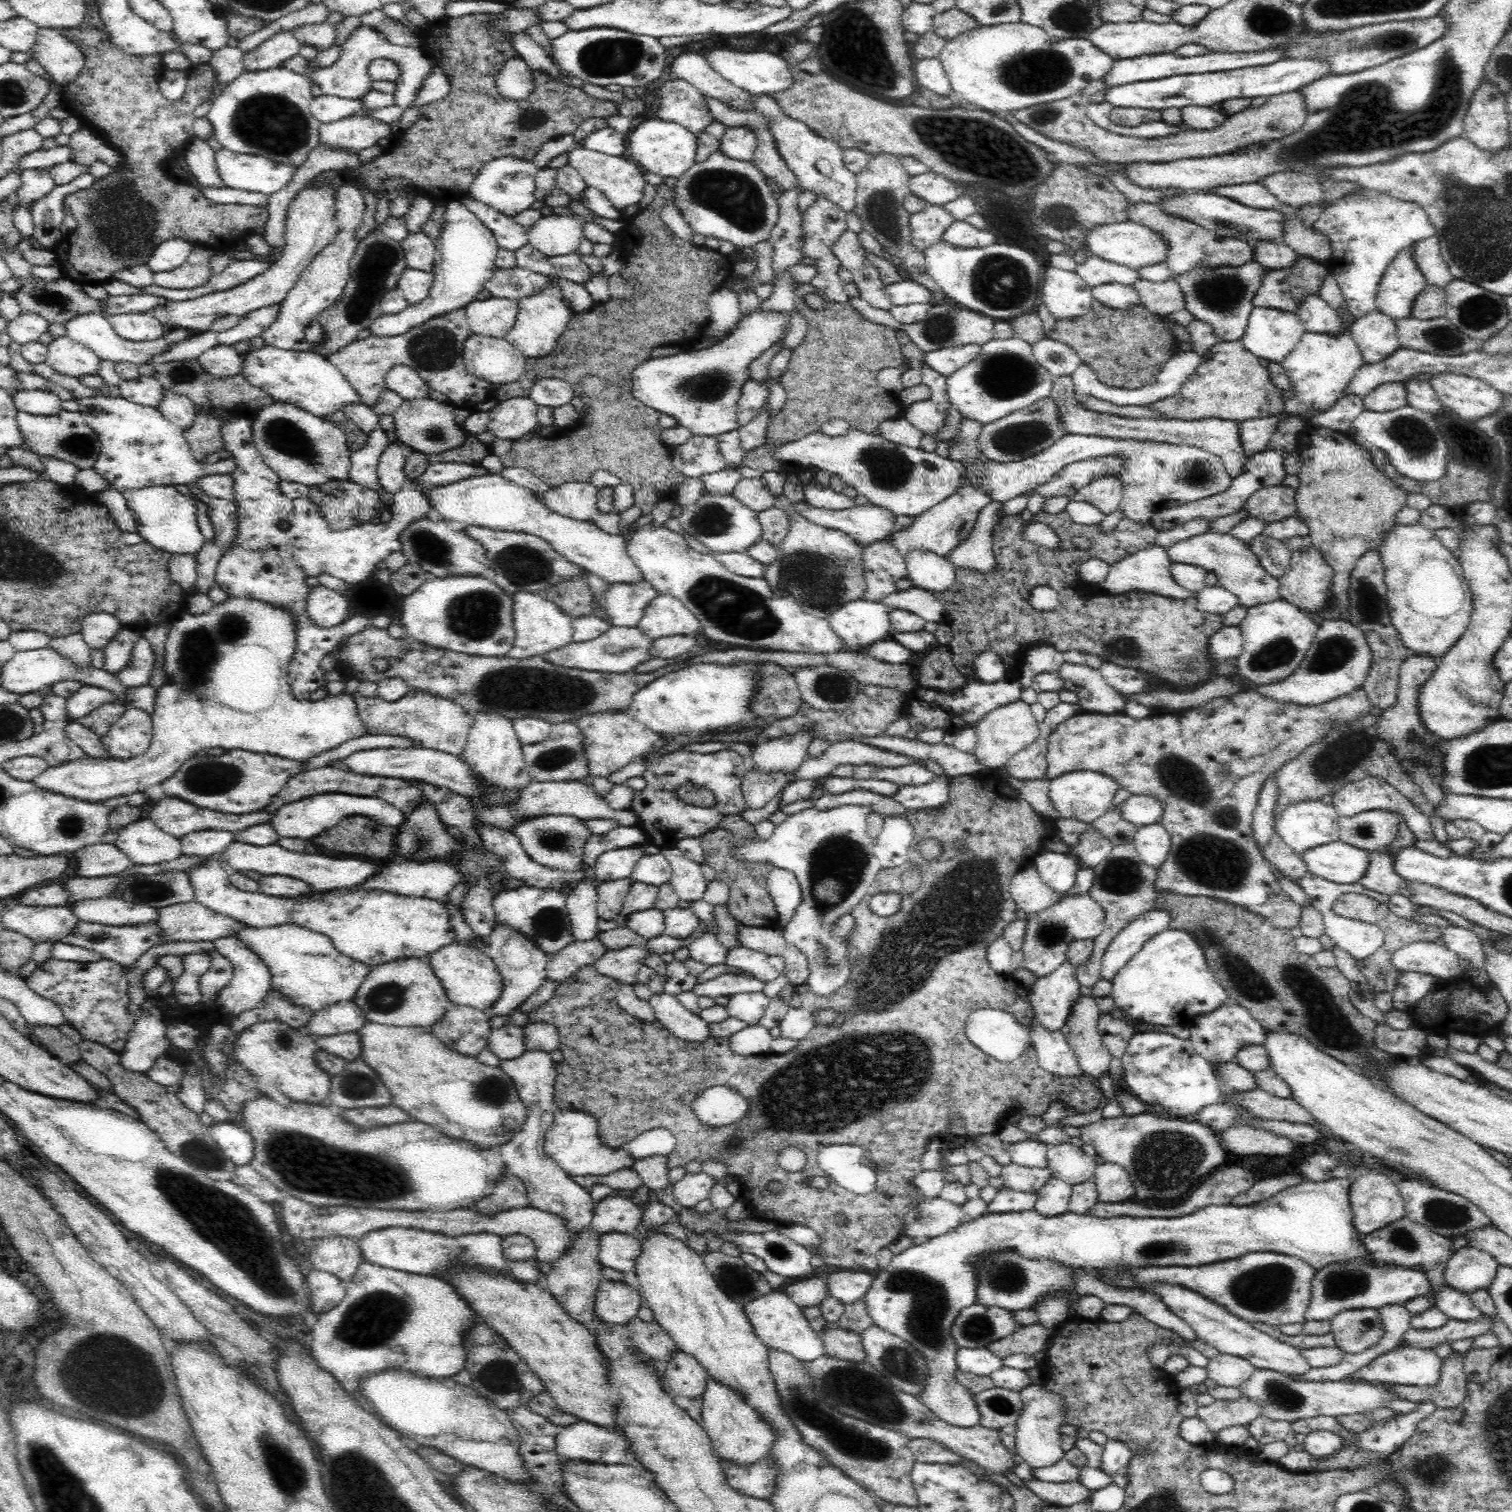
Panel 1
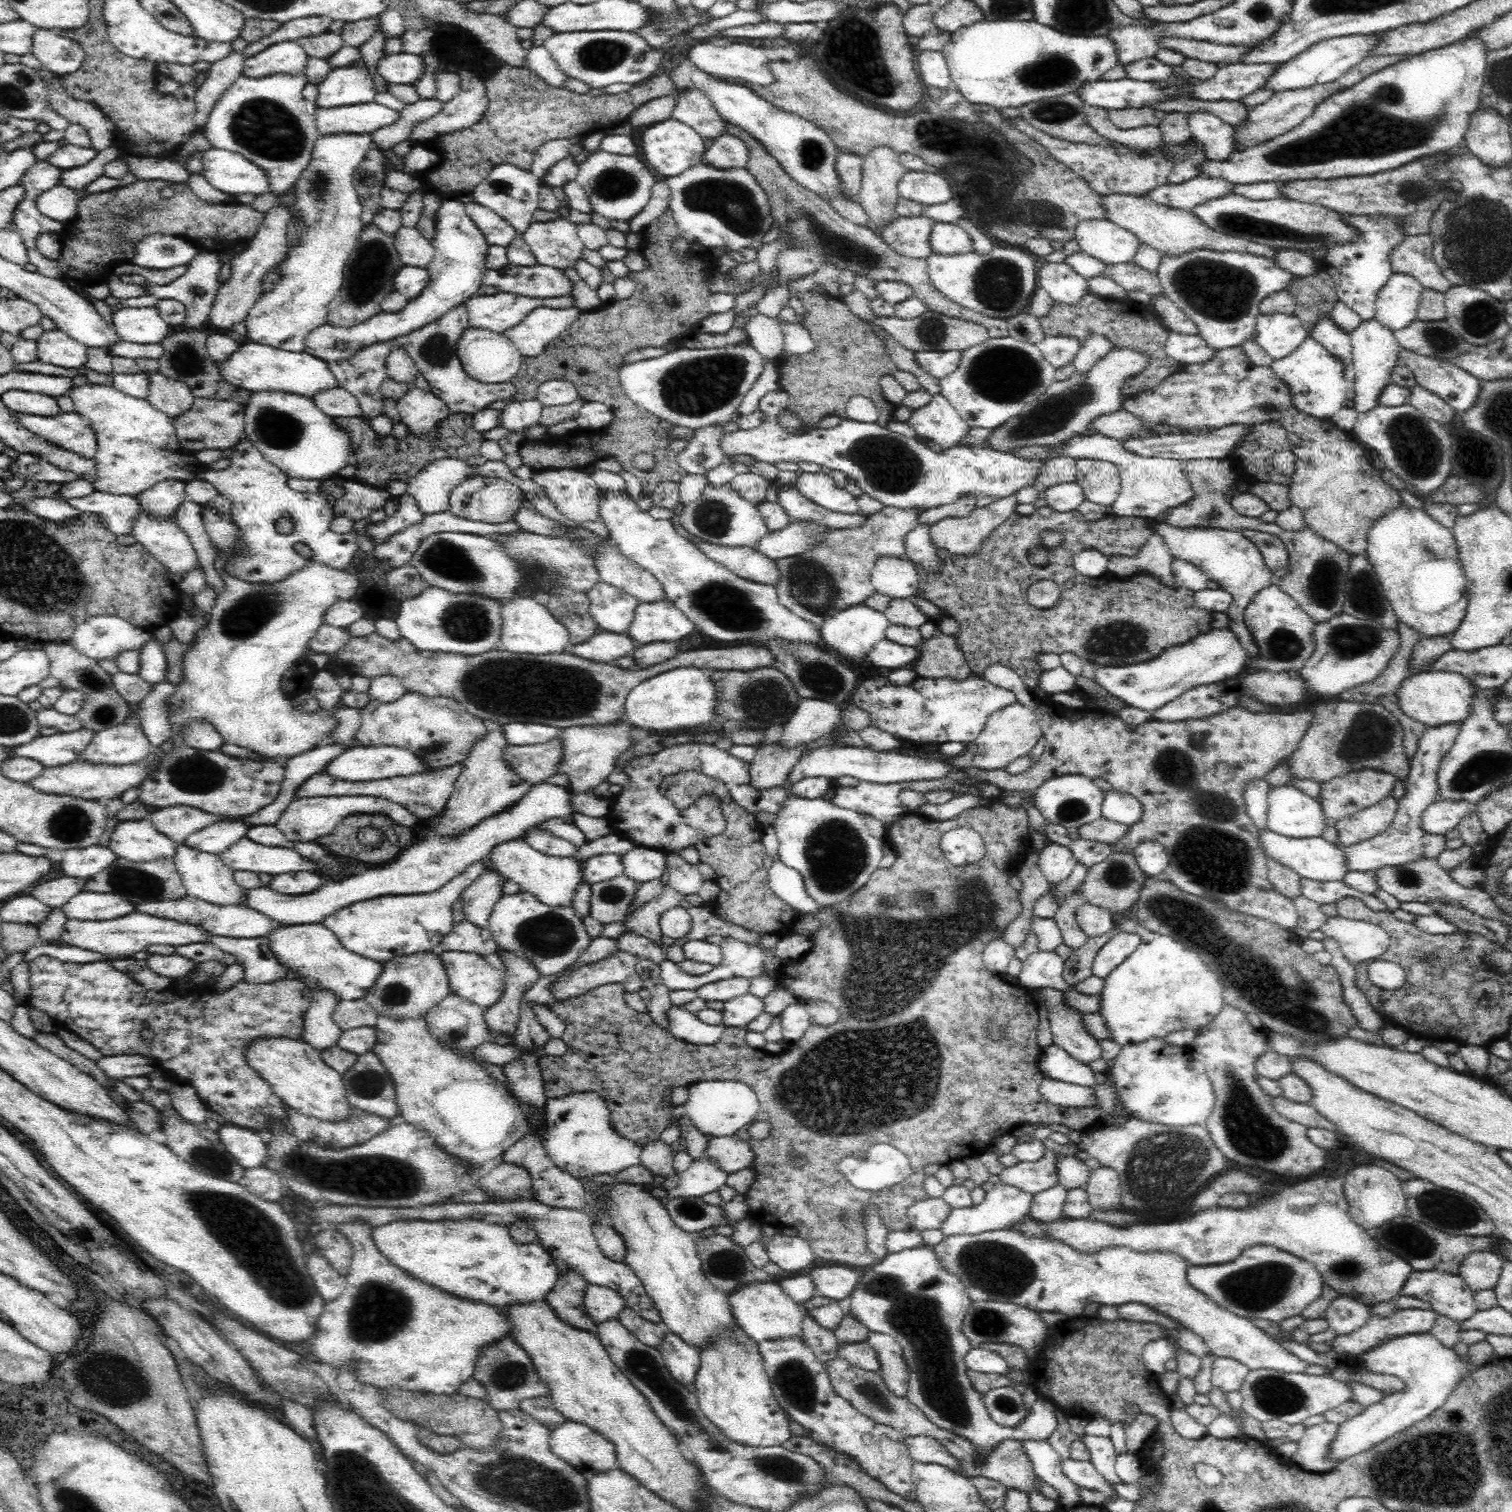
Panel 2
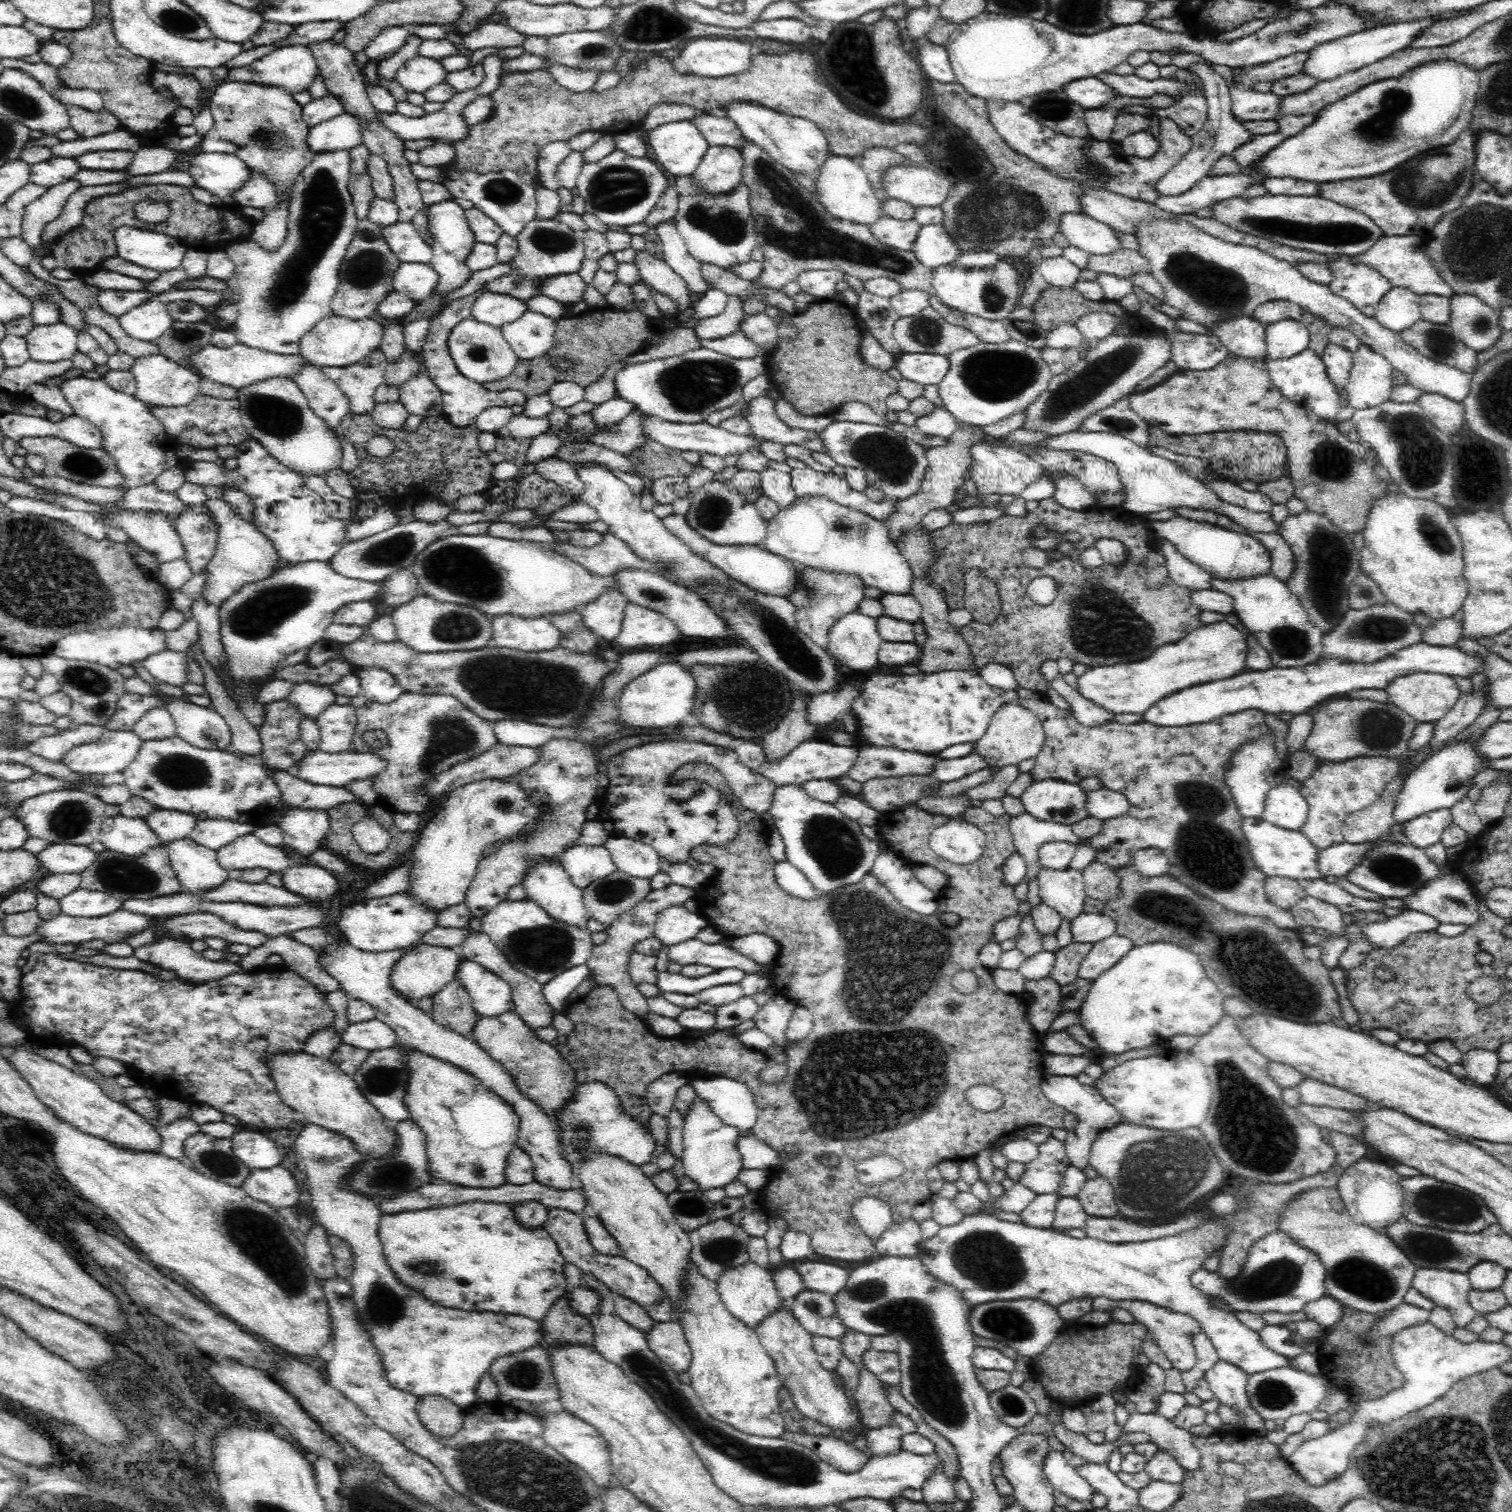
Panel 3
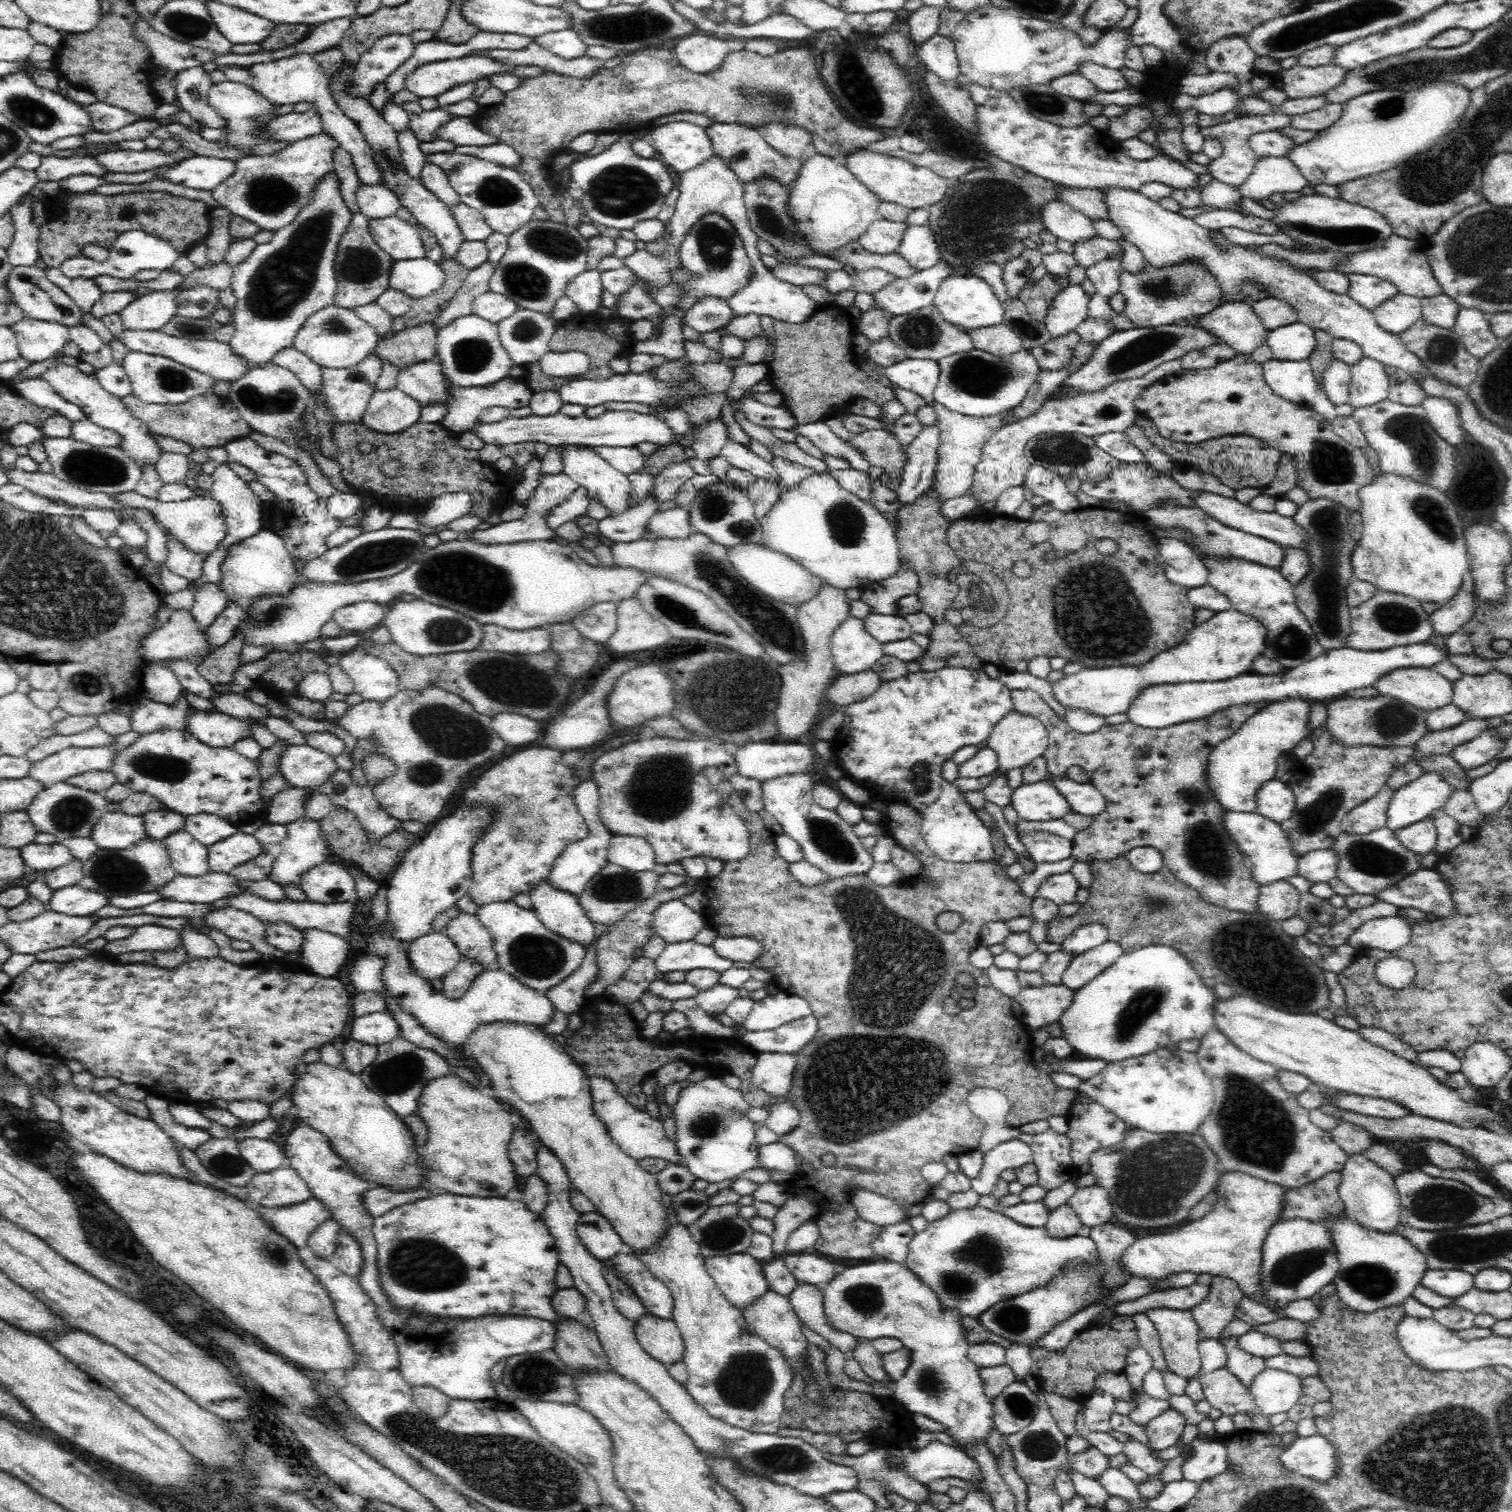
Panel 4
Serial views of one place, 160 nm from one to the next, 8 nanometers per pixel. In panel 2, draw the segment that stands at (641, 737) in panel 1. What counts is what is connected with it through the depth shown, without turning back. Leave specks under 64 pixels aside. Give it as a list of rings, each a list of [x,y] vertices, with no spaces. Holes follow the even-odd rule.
[[[623,719],[608,724],[574,725],[561,730],[563,759],[559,772],[568,776],[568,790],[573,794],[586,792],[607,780],[608,776],[616,771],[616,760],[635,745],[631,734],[633,729],[634,726]]]

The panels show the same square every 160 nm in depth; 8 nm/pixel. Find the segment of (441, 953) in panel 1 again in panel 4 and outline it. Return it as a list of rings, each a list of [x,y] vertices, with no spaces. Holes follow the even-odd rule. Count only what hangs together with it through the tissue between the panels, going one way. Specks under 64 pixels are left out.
[[[376,933],[375,939],[369,944],[372,951],[385,958],[383,975],[393,999],[401,1004],[404,1011],[418,1018],[418,1022],[422,1023],[422,1027],[428,1032],[434,1033],[438,1039],[450,1046],[450,1049],[466,1048],[468,1036],[482,1024],[504,1021],[510,1024],[527,1023],[536,1028],[543,1028],[555,1012],[547,995],[540,995],[500,969],[485,968],[478,972],[478,976],[462,998],[457,1001],[447,999],[440,991],[434,991],[430,982],[414,973],[414,969],[408,965],[407,951],[404,951],[402,943],[396,937],[386,939]]]

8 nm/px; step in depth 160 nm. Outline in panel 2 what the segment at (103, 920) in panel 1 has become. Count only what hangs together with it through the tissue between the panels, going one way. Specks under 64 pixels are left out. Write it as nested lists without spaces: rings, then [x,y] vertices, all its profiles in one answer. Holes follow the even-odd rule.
[[[82,891],[73,896],[62,908],[68,919],[114,920],[134,912],[134,904],[114,894],[96,894]]]

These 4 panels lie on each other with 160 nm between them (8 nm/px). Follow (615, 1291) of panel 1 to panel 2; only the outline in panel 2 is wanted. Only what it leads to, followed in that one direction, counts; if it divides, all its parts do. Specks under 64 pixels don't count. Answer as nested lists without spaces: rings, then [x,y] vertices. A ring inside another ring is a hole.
[[[589,1285],[583,1301],[586,1312],[598,1324],[608,1320],[618,1319],[627,1307],[626,1298],[615,1292],[613,1288]]]

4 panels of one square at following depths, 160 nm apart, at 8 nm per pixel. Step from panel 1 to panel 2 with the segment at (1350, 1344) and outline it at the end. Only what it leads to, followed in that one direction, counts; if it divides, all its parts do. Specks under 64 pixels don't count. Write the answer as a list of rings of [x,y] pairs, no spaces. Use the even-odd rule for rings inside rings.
[[[1340,1296],[1328,1306],[1325,1319],[1329,1328],[1332,1328],[1337,1335],[1345,1335],[1366,1324],[1371,1316],[1370,1307],[1351,1298]]]

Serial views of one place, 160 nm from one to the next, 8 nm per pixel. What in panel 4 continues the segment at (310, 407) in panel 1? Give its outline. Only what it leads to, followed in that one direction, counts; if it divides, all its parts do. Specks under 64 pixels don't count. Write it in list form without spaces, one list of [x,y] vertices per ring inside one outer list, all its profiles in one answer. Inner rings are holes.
[[[124,329],[120,338],[121,344],[134,352],[144,352],[146,354],[165,356],[170,360],[184,365],[186,368],[201,372],[210,377],[214,382],[226,381],[231,383],[244,376],[250,369],[254,367],[262,367],[263,364],[249,364],[241,356],[234,352],[230,344],[222,343],[218,340],[190,340],[186,338],[175,338],[167,336],[162,331],[130,331]]]

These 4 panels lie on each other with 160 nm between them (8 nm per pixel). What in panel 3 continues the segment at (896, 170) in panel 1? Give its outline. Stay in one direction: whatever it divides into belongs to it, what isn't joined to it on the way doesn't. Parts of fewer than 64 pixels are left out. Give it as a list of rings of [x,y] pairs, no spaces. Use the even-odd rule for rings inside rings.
[[[872,147],[863,152],[861,168],[867,174],[874,195],[881,203],[881,208],[883,208],[884,202],[889,199],[888,193],[886,193],[886,189],[882,184],[882,175],[888,168],[904,164],[908,164],[907,159],[894,149]]]

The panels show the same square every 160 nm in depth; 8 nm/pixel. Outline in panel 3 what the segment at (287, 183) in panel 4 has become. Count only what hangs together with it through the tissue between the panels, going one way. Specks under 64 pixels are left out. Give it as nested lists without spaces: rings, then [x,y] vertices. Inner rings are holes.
[[[343,111],[340,115],[310,127],[308,144],[312,152],[334,152],[362,145],[366,121]],[[251,170],[251,177],[243,185],[244,188],[234,194],[233,205],[268,212],[279,204],[276,188],[260,173]]]

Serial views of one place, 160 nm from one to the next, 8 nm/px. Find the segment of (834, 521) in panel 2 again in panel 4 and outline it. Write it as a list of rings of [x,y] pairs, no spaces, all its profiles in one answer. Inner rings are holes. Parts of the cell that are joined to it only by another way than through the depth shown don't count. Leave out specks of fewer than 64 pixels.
[[[729,440],[724,448],[722,448],[721,455],[724,456],[733,467],[751,472],[755,478],[762,478],[776,483],[780,495],[787,491],[787,486],[781,480],[781,476],[772,466],[772,463],[760,458],[743,444]]]

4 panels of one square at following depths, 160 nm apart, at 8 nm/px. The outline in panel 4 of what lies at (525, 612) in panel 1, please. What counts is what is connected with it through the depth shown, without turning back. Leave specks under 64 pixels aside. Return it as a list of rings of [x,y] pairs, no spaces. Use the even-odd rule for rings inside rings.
[[[485,624],[480,646],[496,652],[538,654],[551,648],[551,634],[547,626],[510,630],[497,624]]]

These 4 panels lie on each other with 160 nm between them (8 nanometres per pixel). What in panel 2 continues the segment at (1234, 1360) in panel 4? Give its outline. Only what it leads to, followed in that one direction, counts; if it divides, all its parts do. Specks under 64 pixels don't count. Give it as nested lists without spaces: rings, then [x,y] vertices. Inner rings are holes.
[[[1010,1229],[981,1232],[977,1235],[954,1235],[942,1239],[933,1249],[937,1252],[941,1264],[954,1273],[966,1287],[973,1303],[1000,1302],[1012,1303],[1038,1312],[1062,1312],[1068,1318],[1081,1318],[1088,1304],[1121,1306],[1138,1302],[1152,1307],[1192,1332],[1202,1337],[1210,1353],[1216,1357],[1226,1357],[1245,1364],[1250,1371],[1270,1369],[1286,1373],[1305,1375],[1326,1375],[1326,1367],[1310,1364],[1298,1358],[1281,1343],[1256,1327],[1250,1319],[1242,1318],[1225,1308],[1217,1306],[1203,1292],[1196,1290],[1186,1280],[1186,1260],[1174,1253],[1136,1253],[1126,1247],[1110,1247],[1103,1251],[1088,1254],[1078,1253],[1064,1243],[1054,1243],[1046,1239],[1030,1239],[1010,1231]]]

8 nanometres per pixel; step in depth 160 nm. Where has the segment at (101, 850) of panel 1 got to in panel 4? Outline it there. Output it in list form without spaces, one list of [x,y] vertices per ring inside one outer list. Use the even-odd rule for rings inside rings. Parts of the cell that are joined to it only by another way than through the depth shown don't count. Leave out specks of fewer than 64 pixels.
[[[56,841],[52,844],[32,843],[23,846],[20,852],[24,859],[25,866],[30,866],[32,870],[41,873],[56,870],[56,868],[60,868],[62,865],[72,861],[83,862],[72,855],[70,849],[60,841]]]

